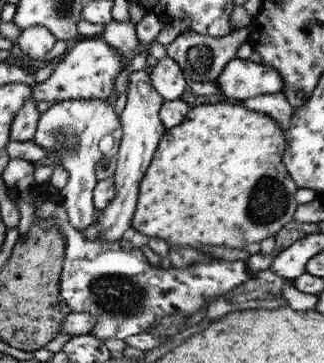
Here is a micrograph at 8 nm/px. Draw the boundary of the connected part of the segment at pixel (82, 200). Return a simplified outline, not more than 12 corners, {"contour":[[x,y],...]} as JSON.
{"contour":[[108,99],[55,102],[32,142],[69,173],[59,191],[78,229],[97,217],[95,165],[116,156]]}

